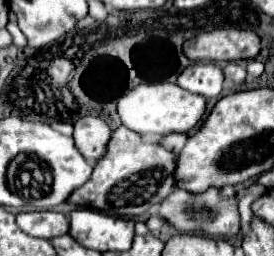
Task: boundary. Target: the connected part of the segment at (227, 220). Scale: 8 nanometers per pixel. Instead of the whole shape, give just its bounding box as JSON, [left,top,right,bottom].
[159,187,241,237]

